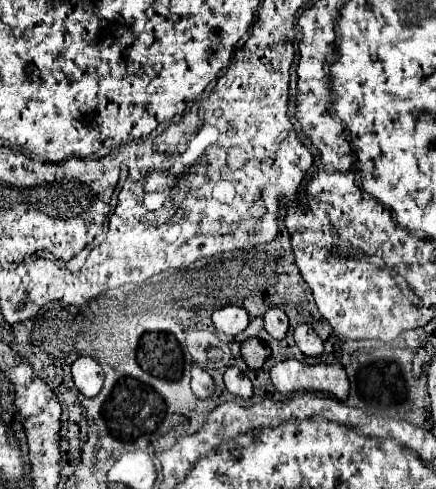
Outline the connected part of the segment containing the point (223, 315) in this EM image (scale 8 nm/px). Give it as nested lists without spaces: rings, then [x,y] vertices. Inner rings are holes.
[[[231,305],[223,307],[223,309],[217,309],[211,319],[213,319],[215,329],[221,331],[221,333],[225,333],[225,335],[237,335],[249,323],[249,315],[245,313],[245,309],[231,307]]]

